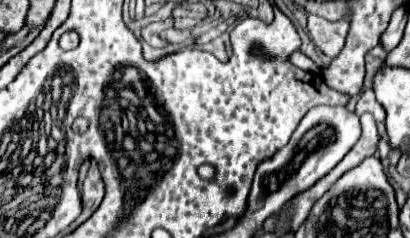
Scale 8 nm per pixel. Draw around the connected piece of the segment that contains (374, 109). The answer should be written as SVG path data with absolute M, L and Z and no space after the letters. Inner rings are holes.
M371 88L363 90L363 92L361 92L361 98L359 98L359 102L357 102L355 114L361 116L363 112L371 112L377 122L383 122L383 120L385 120L385 110L383 110L381 104L375 100L375 94L373 94Z

